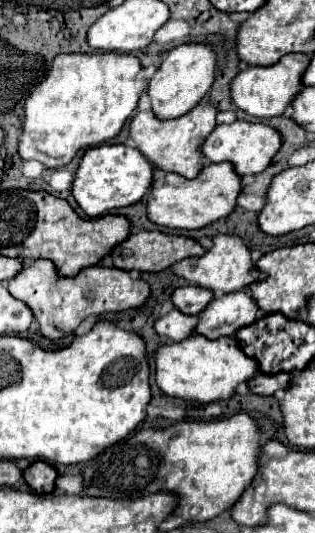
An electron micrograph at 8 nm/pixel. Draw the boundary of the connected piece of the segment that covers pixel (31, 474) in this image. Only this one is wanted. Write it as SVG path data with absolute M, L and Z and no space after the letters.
M32 462L26 470L24 470L24 480L26 484L38 492L38 494L50 494L54 492L54 480L56 480L56 470L46 464L46 462Z

